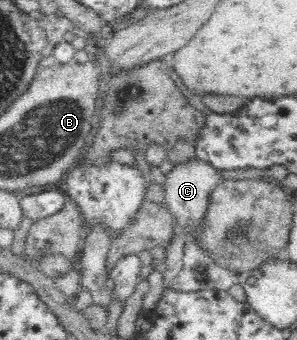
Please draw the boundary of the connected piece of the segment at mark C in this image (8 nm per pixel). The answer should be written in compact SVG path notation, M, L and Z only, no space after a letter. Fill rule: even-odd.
M187 159L179 165L171 167L171 171L165 175L165 203L167 208L175 216L175 237L171 244L165 247L167 251L164 263L165 287L177 291L199 291L199 290L223 290L228 289L237 282L236 276L219 267L208 257L207 253L198 251L195 232L199 219L205 213L208 196L221 180L220 170L213 164L197 159Z

